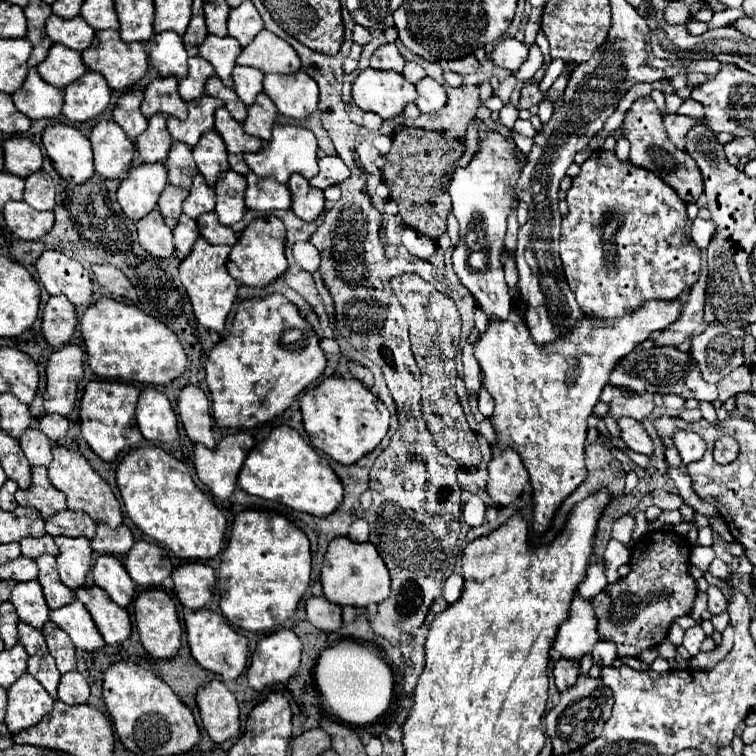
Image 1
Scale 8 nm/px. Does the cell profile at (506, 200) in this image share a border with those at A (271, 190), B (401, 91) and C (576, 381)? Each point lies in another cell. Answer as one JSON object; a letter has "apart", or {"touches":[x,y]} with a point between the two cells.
{"A":"apart","B":"apart","C":{"touches":[505,318]}}

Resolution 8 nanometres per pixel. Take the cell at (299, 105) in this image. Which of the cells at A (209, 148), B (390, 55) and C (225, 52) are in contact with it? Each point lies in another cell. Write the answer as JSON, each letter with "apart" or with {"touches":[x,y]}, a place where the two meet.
{"A":"apart","B":"apart","C":"apart"}

